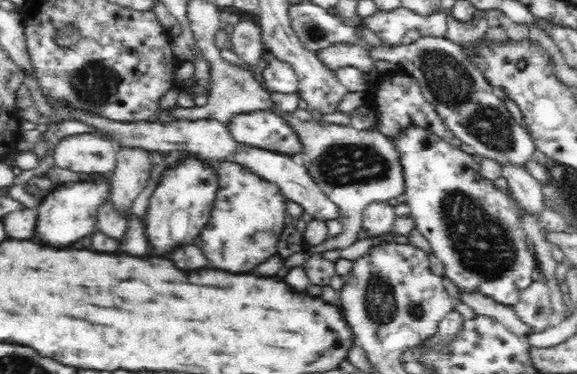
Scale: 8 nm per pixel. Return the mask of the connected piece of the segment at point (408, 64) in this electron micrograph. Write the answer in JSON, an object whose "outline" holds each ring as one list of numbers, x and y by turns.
{"outline":[[421,36,414,42,404,45,378,47,370,51,373,60,382,59,397,64,401,71,409,76,415,77,420,86,420,91,428,103,432,104,439,120,449,132,458,138,462,144,471,147,472,155,490,159,502,167,513,165,519,168,528,169,534,163,536,148,527,131,515,123,512,115,508,112,502,102,500,93,494,90,485,77,482,77,479,70,471,64,469,58,465,57,465,52,459,45,453,43,445,37]]}

